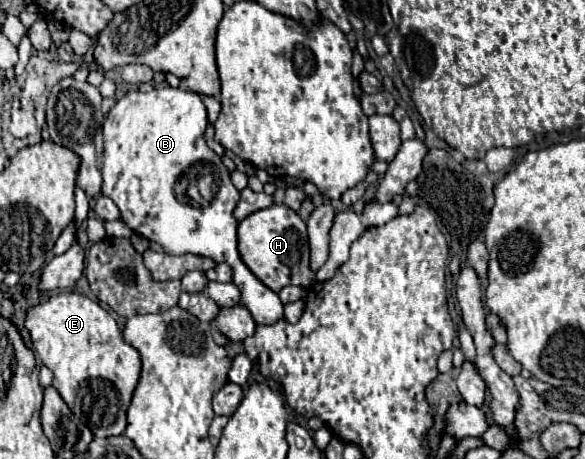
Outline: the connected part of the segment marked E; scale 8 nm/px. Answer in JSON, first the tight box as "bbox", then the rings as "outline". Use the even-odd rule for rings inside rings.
{"bbox":[25,293,141,437],"outline":[[[57,293],[29,309],[25,327],[29,329],[37,357],[43,361],[43,365],[47,365],[53,371],[53,387],[59,391],[73,415],[91,429],[93,437],[121,435],[127,425],[127,407],[139,383],[141,357],[139,351],[123,339],[117,321],[87,295]]]}

